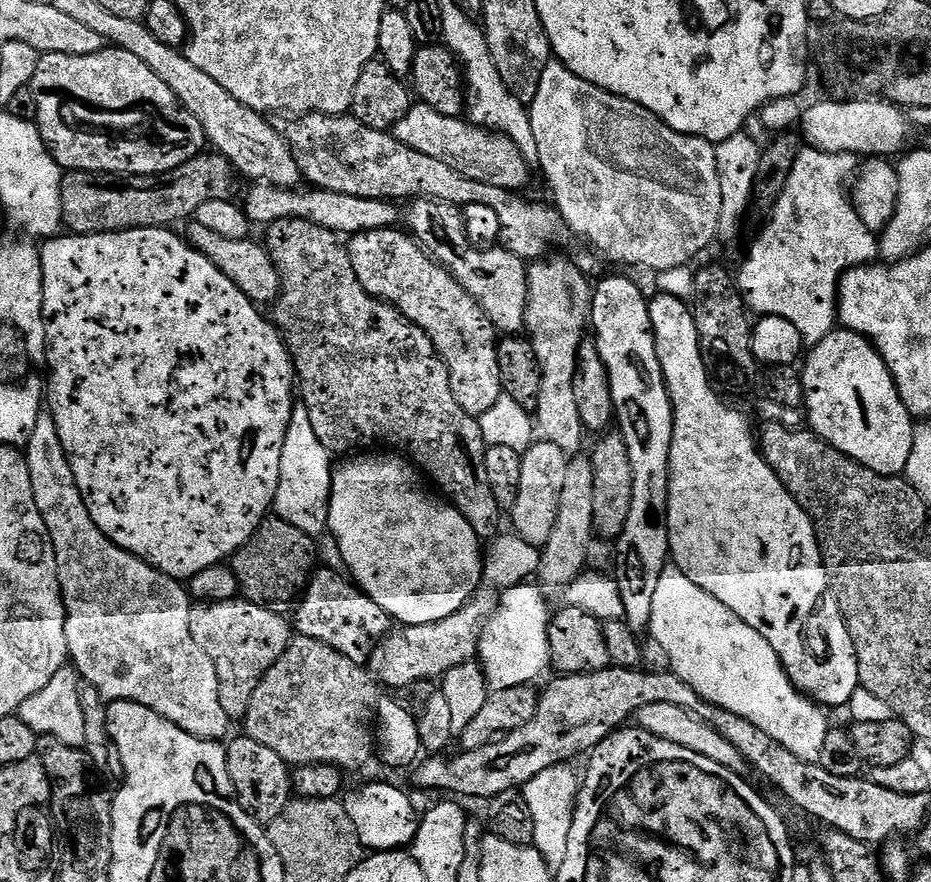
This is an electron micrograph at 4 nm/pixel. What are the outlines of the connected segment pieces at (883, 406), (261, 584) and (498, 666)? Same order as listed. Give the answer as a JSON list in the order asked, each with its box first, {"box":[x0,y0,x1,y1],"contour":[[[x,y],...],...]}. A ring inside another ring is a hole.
[{"box":[802,330,914,476],"contour":[[[834,330],[822,338],[822,342],[811,345],[812,352],[802,364],[804,385],[803,407],[808,408],[811,431],[821,436],[827,444],[832,444],[851,460],[874,470],[883,476],[899,476],[906,462],[910,462],[910,448],[914,446],[914,418],[896,389],[892,372],[880,356],[876,345],[862,334],[847,330]]]},{"box":[230,514,317,610],"contour":[[[275,514],[265,516],[252,537],[230,560],[232,573],[238,578],[240,596],[252,604],[273,610],[279,609],[279,604],[291,605],[307,588],[317,567],[316,548],[312,544],[315,544],[313,537],[302,534],[298,526],[290,526],[290,522]]]},{"box":[478,582,550,690],"contour":[[[532,582],[503,589],[496,605],[496,613],[488,619],[488,625],[480,635],[478,663],[484,669],[489,689],[506,690],[510,686],[532,684],[544,671],[549,671],[550,607],[547,598],[539,590]]]}]

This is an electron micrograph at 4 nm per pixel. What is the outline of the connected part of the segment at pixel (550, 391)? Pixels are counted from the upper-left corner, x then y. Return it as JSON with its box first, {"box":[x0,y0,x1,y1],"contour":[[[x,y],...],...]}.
{"box":[524,254,594,454],"contour":[[[552,254],[528,264],[528,305],[524,324],[526,335],[534,346],[534,354],[538,354],[538,366],[542,374],[542,390],[536,399],[534,424],[539,435],[558,446],[558,450],[576,454],[583,449],[580,447],[584,444],[586,429],[578,414],[578,402],[574,402],[574,374],[578,366],[580,344],[586,339],[586,333],[590,328],[594,288],[591,283],[588,285],[589,277],[580,269],[575,259],[567,260],[564,256],[556,255]]]}

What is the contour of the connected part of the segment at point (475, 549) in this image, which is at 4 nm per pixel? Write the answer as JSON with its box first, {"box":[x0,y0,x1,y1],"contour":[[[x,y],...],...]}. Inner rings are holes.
{"box":[327,454,484,625],"contour":[[[360,454],[355,458],[348,458],[344,465],[337,467],[332,474],[332,493],[330,494],[330,506],[328,507],[328,527],[327,531],[332,532],[336,539],[336,544],[340,547],[340,556],[344,559],[344,564],[349,568],[351,579],[362,589],[369,598],[378,602],[382,610],[391,616],[393,621],[401,625],[409,624],[429,624],[438,622],[442,618],[450,618],[466,601],[476,595],[484,579],[484,558],[482,555],[482,541],[470,530],[470,522],[462,518],[462,514],[457,508],[445,502],[443,499],[435,500],[432,496],[424,493],[424,484],[426,480],[418,471],[415,464],[409,462],[405,457],[399,454]]]}

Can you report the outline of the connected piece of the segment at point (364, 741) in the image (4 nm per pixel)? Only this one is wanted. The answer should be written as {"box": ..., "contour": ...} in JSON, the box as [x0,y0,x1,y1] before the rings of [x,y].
{"box":[242,635,381,770],"contour":[[[297,635],[288,643],[288,648],[282,654],[282,658],[278,658],[278,662],[274,662],[274,666],[270,666],[270,670],[266,670],[262,682],[258,682],[258,690],[254,690],[254,698],[250,698],[250,706],[246,710],[242,721],[242,727],[244,727],[242,728],[242,732],[243,735],[254,738],[254,742],[262,742],[262,746],[270,746],[270,750],[274,750],[274,754],[278,754],[278,758],[282,758],[289,766],[299,766],[301,764],[333,764],[335,768],[341,770],[364,768],[371,760],[374,760],[376,711],[378,710],[381,699],[381,685],[376,683],[376,680],[365,665],[355,664],[353,660],[346,658],[342,654],[338,654],[338,650],[326,646],[324,642],[318,642],[314,638]]]}

